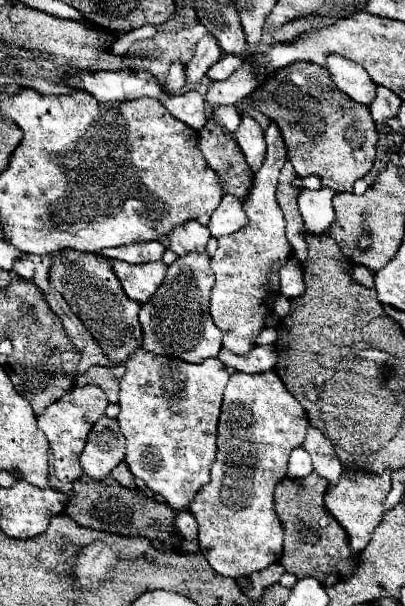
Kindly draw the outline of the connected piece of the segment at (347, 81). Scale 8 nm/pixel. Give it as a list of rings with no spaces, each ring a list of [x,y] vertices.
[[[329,56],[329,62],[325,68],[331,72],[331,78],[337,84],[337,88],[345,92],[349,98],[365,106],[373,102],[377,94],[377,84],[371,80],[367,72],[361,70],[359,64],[343,56]]]

